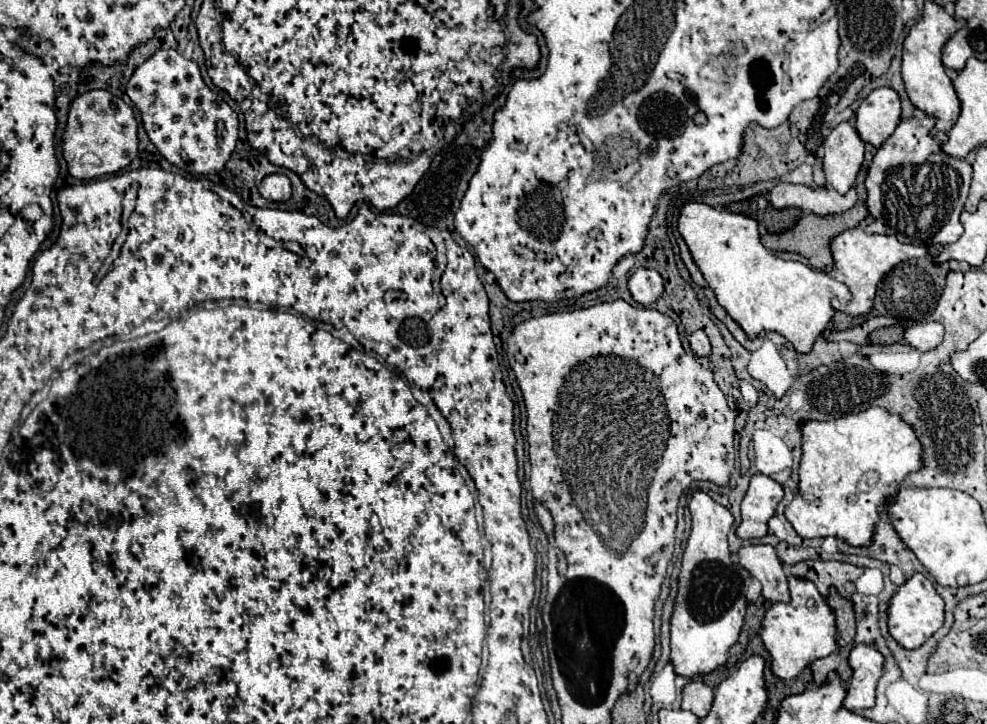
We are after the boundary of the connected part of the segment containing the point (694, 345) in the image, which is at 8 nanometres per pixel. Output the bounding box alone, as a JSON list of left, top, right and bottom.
[689,330,711,356]

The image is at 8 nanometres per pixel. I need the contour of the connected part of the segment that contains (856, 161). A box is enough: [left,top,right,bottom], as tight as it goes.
[823,122,865,194]

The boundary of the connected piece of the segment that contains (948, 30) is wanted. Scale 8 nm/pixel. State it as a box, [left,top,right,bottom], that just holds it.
[901,2,965,132]

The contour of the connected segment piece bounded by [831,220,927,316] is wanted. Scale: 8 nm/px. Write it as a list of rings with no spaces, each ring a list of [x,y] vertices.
[[[865,220],[855,226],[847,228],[845,232],[837,234],[831,240],[831,254],[835,260],[835,268],[845,276],[843,284],[851,292],[851,300],[847,304],[833,304],[835,310],[841,310],[849,316],[861,316],[867,314],[873,306],[875,294],[877,294],[877,284],[879,280],[899,262],[911,260],[911,258],[921,258],[927,254],[925,246],[913,246],[913,244],[901,244],[893,236],[881,236],[881,234],[865,234]]]

